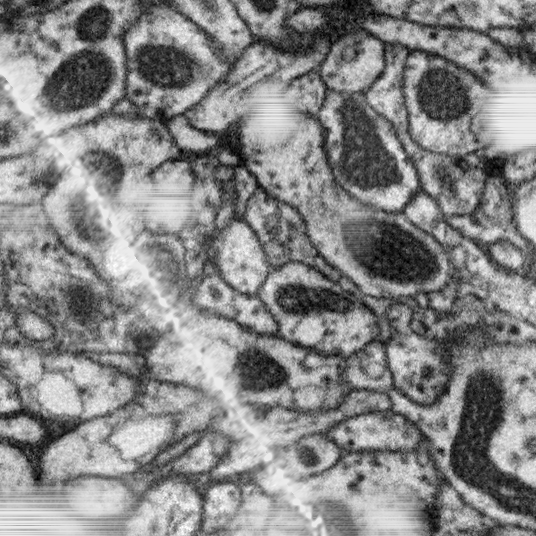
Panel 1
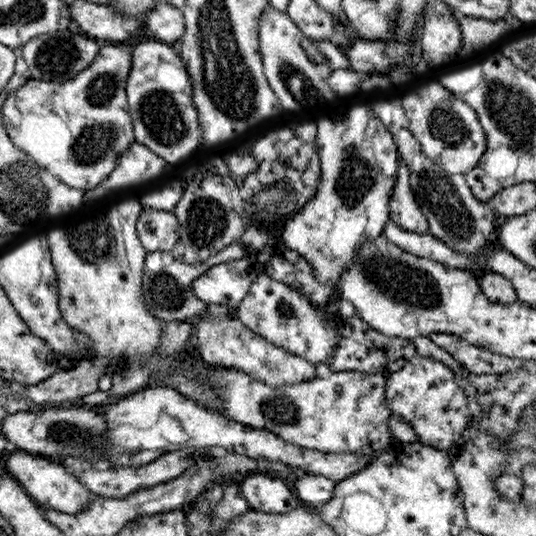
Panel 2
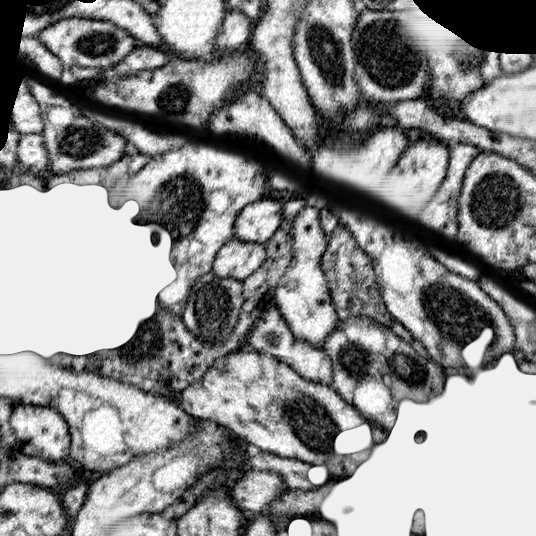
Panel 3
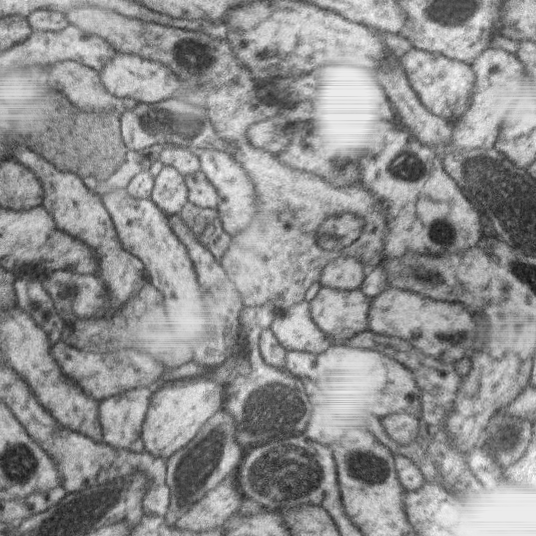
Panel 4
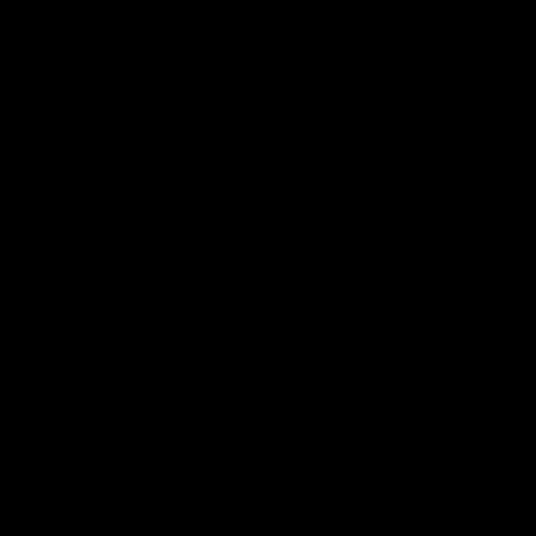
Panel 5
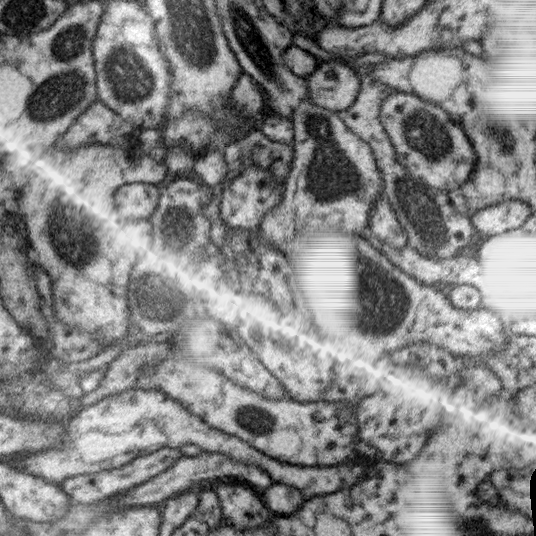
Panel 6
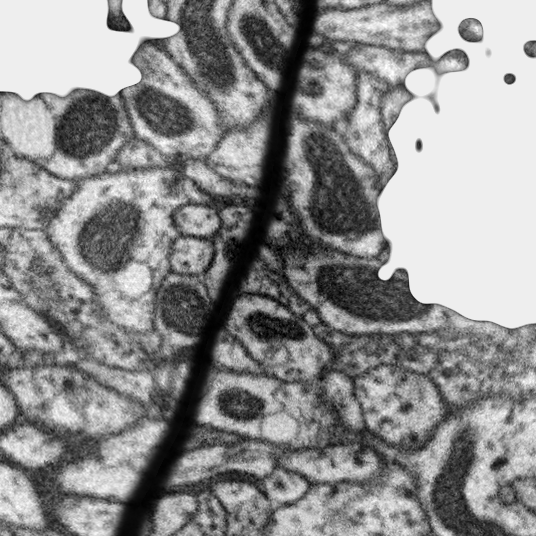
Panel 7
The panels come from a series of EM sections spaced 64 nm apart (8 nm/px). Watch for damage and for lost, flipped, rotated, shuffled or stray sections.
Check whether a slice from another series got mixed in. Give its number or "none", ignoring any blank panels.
4

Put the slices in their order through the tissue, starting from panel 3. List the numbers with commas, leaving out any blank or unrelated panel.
3, 1, 7, 6, 2

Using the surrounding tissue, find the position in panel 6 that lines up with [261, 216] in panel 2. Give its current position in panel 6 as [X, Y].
[231, 218]

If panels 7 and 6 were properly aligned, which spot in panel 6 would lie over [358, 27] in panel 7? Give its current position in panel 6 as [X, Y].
[366, 45]

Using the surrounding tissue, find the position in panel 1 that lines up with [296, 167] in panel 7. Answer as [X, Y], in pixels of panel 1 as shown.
[325, 124]

